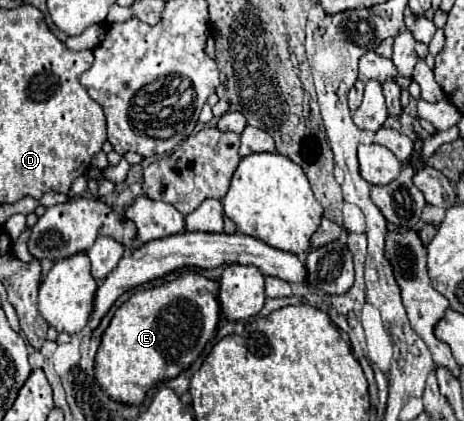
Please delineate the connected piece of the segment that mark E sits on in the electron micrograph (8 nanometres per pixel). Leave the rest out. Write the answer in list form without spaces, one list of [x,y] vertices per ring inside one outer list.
[[[188,271],[164,285],[132,293],[132,297],[116,309],[110,327],[102,337],[102,345],[96,353],[96,381],[102,391],[114,401],[140,405],[150,387],[164,379],[178,377],[184,369],[188,369],[200,357],[206,343],[214,337],[220,317],[218,287],[220,281],[206,279],[196,271]]]

